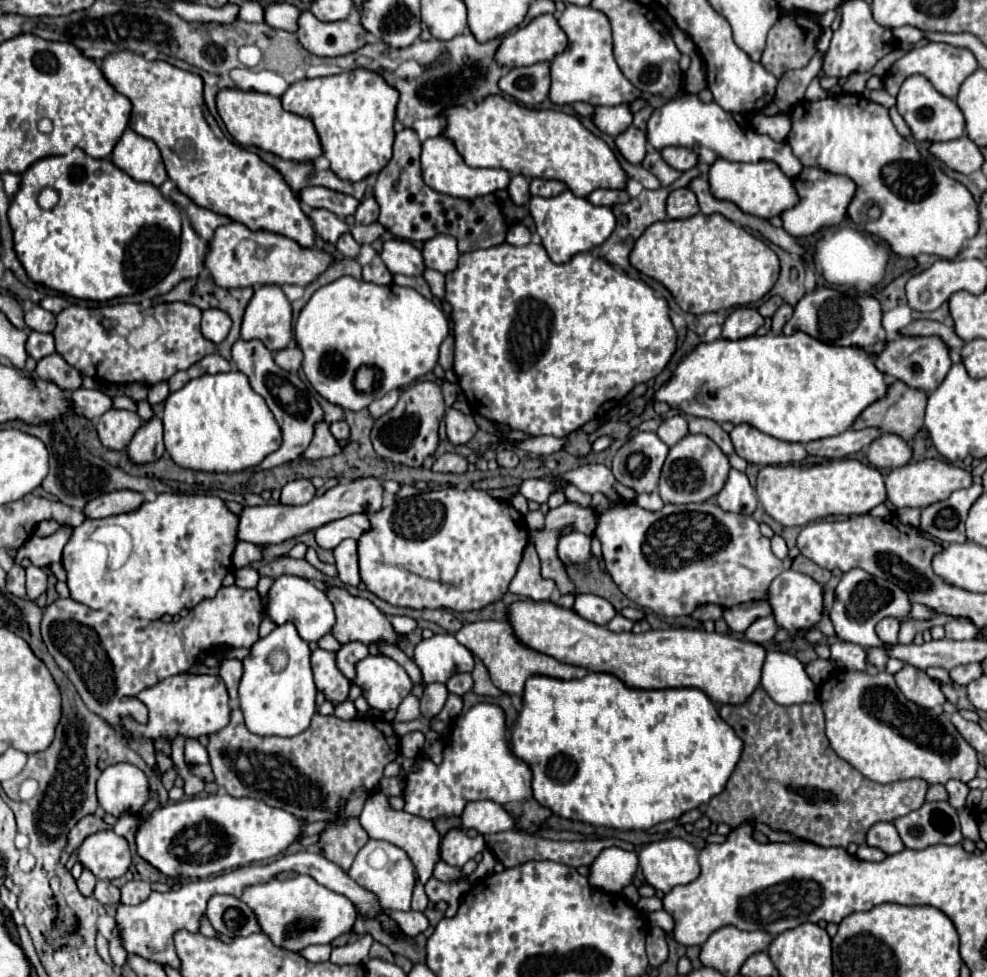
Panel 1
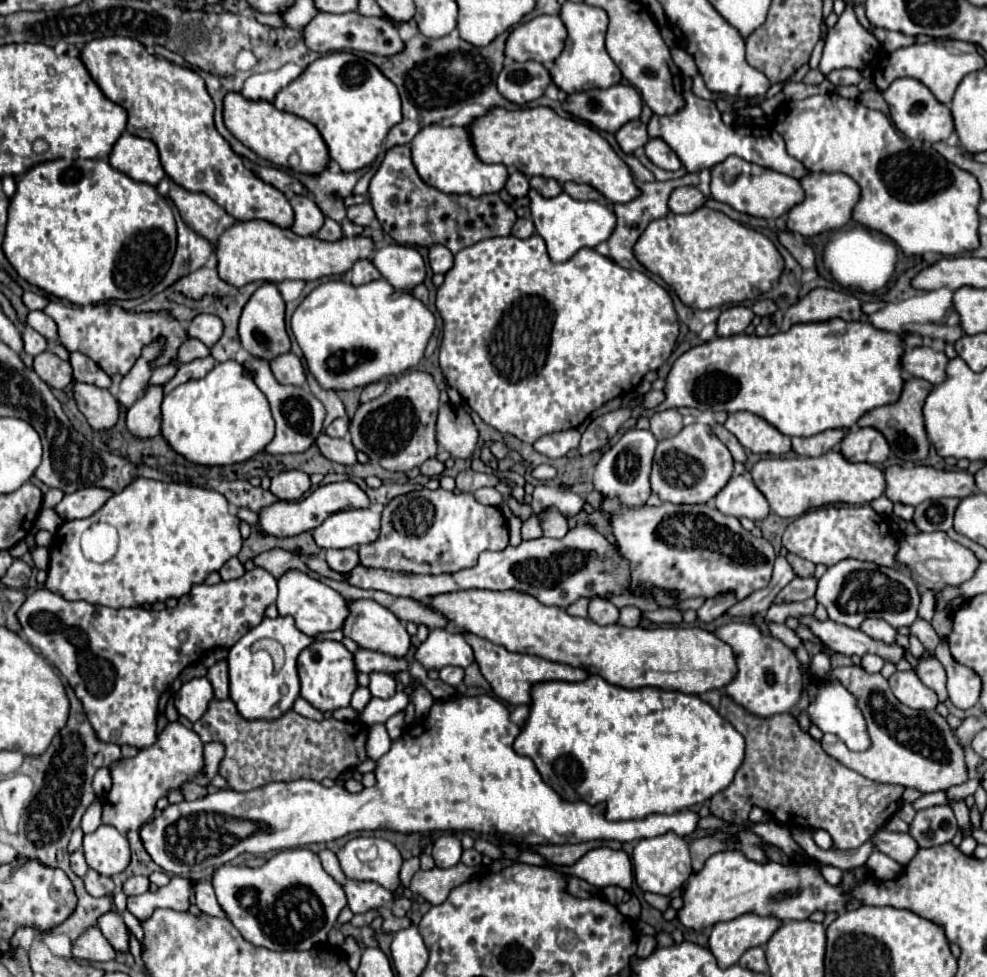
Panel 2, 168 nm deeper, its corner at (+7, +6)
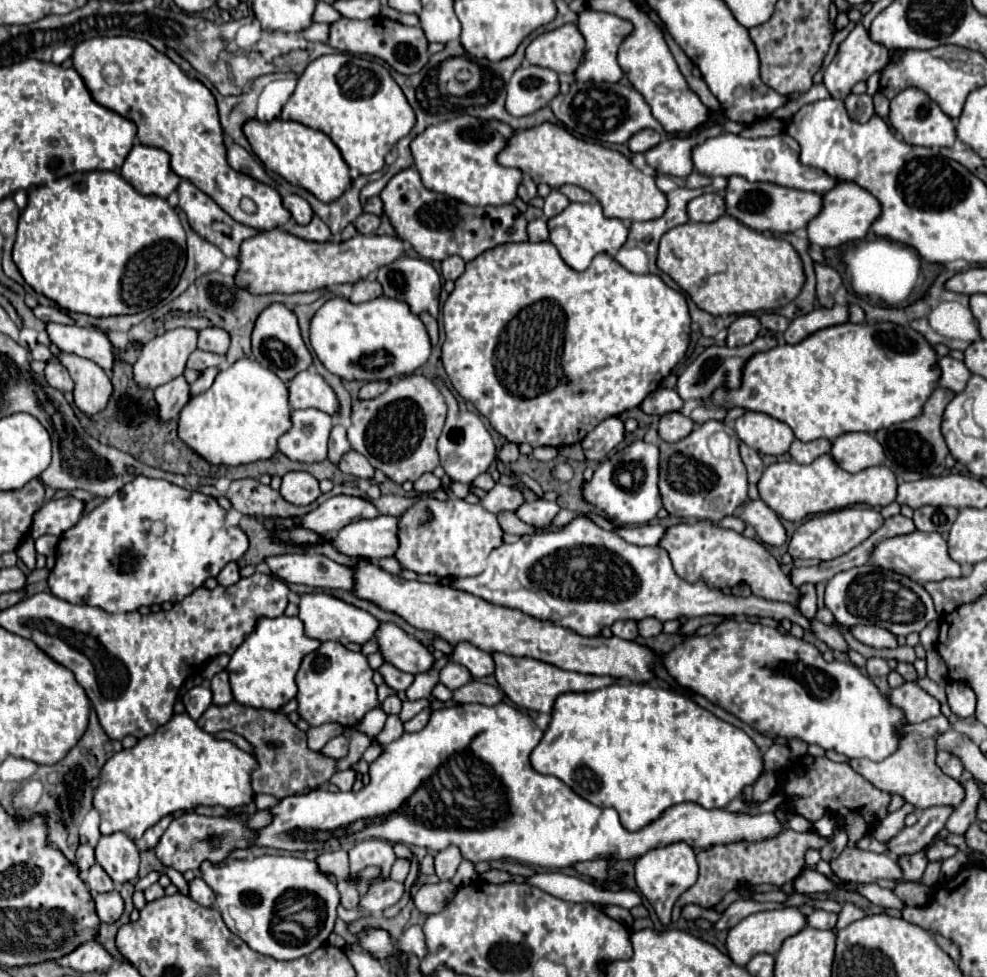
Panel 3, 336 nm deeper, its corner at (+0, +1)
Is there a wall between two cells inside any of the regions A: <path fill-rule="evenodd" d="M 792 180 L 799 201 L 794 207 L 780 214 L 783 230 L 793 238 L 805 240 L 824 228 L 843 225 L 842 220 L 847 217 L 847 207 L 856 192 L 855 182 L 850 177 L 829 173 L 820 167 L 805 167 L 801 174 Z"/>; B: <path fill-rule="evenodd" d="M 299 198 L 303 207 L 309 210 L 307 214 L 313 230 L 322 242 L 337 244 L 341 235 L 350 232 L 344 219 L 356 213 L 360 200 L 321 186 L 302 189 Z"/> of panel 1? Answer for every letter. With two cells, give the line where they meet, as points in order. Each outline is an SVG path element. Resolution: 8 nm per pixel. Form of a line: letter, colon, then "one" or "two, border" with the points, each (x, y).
A: one
B: two, border (309, 210), (312, 208), (324, 208), (330, 210), (343, 220)

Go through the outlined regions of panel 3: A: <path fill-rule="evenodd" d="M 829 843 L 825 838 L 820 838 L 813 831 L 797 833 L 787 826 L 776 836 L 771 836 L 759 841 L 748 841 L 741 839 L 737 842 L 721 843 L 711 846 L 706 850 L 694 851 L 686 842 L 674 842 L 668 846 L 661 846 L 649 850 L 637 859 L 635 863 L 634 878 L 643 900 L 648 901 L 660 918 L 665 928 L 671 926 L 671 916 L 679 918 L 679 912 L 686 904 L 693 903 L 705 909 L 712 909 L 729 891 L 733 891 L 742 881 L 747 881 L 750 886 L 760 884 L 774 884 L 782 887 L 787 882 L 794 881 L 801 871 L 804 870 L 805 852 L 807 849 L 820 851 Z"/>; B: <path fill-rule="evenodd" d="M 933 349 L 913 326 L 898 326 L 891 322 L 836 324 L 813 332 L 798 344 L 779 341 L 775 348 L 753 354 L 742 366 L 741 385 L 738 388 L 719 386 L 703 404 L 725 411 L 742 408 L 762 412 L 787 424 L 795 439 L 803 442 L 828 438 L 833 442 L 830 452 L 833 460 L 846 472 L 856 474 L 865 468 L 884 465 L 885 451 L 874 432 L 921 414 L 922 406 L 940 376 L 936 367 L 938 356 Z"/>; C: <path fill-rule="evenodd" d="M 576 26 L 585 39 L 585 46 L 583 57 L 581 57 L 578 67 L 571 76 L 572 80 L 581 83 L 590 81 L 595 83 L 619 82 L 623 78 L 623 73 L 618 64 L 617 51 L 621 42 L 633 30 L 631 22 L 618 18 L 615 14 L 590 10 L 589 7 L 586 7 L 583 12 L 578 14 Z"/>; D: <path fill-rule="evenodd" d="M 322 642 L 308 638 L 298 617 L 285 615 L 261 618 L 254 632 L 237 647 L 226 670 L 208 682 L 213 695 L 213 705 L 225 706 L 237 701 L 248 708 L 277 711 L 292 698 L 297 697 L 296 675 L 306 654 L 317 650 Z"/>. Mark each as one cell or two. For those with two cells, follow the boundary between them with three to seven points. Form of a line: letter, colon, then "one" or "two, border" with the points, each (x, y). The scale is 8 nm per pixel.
A: two, border (696, 851), (697, 877), (693, 884), (678, 898), (672, 907), (673, 909)
B: two, border (873, 434), (864, 431), (842, 433), (832, 441)
C: one
D: two, border (226, 670), (229, 685), (234, 700)

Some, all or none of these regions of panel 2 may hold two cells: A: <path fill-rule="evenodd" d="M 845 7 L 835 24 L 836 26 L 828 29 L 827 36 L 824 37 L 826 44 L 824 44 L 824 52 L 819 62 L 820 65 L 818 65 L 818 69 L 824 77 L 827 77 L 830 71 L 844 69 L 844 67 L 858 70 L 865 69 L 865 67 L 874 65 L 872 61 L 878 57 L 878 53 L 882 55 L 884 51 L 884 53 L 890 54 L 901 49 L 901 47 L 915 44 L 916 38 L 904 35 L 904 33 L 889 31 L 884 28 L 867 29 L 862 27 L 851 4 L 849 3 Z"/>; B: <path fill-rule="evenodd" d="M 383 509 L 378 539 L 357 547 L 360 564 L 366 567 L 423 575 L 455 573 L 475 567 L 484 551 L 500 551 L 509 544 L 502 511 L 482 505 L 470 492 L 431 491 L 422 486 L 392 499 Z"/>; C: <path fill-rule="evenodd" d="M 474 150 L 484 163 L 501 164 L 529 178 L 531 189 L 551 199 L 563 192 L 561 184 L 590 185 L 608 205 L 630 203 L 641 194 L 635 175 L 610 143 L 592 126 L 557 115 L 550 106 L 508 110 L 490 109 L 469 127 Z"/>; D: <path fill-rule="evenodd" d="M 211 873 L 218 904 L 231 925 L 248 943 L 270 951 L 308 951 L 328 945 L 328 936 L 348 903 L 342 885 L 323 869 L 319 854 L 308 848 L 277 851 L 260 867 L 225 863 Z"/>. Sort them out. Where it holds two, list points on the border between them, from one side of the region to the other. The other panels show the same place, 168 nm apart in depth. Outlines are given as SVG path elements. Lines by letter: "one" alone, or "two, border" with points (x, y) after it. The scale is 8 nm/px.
A: two, border (866, 30), (877, 39), (882, 51)
B: one
C: two, border (529, 178), (534, 175), (547, 176), (555, 179), (560, 184)
D: one

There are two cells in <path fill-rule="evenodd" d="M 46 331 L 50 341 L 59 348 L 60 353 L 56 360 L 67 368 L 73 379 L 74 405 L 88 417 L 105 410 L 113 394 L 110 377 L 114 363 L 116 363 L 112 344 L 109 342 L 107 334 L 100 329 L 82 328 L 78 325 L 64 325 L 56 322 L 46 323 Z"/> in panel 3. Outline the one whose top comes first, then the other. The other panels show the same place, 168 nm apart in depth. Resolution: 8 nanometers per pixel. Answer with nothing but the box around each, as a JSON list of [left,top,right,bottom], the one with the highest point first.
[[46,322,116,375],[56,352,113,417]]

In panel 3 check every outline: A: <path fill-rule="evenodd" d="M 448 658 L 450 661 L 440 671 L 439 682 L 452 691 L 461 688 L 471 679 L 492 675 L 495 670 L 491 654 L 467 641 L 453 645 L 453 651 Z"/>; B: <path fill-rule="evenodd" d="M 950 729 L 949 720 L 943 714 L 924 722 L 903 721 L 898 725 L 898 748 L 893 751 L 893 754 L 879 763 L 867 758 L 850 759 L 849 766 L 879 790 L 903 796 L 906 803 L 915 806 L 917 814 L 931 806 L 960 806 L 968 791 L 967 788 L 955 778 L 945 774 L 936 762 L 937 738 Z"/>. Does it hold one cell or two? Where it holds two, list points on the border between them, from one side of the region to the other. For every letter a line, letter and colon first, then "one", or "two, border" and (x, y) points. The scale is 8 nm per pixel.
A: two, border (450, 661), (460, 663), (470, 673), (472, 678)
B: one

